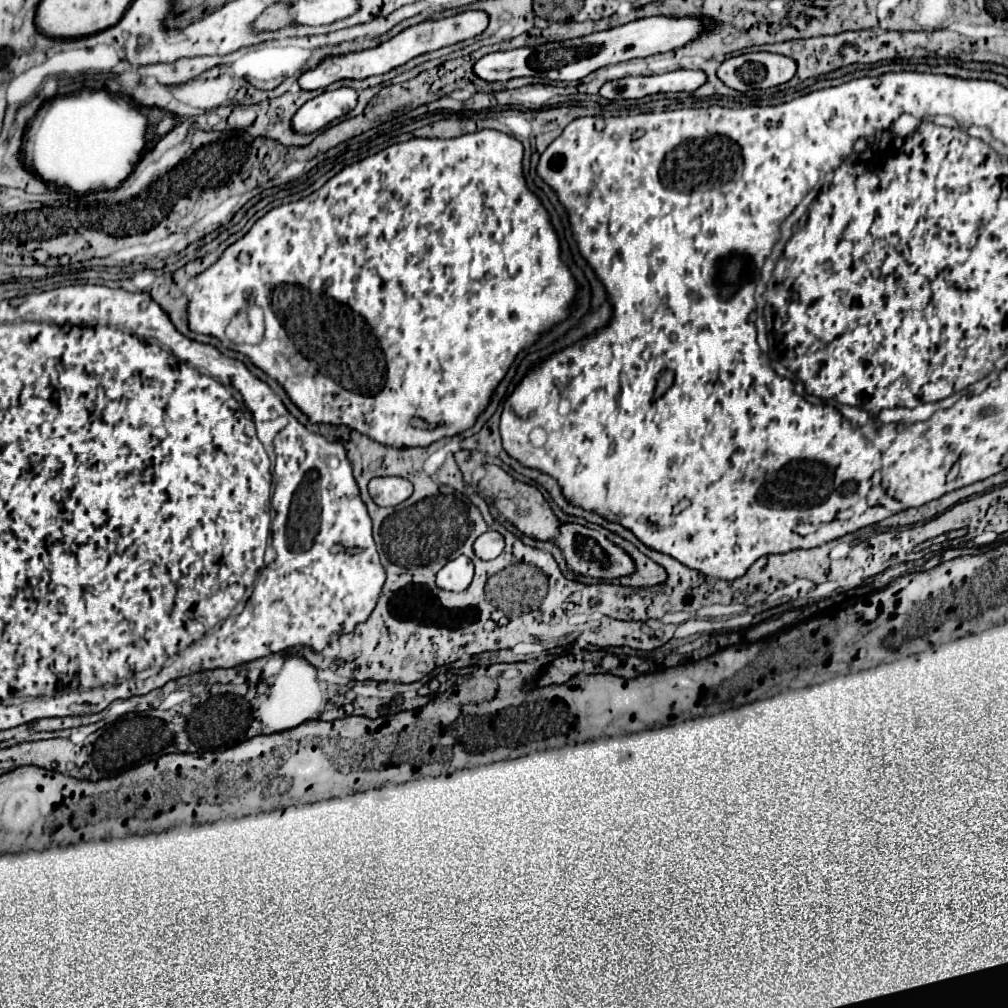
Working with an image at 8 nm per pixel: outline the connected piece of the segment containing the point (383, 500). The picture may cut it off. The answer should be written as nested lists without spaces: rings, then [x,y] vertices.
[[[372,478],[368,494],[378,506],[396,506],[412,496],[412,484],[406,478]]]

